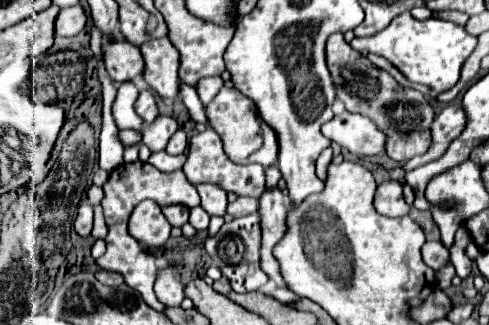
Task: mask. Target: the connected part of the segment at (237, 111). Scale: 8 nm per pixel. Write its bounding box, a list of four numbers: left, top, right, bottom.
[205,86,277,168]

